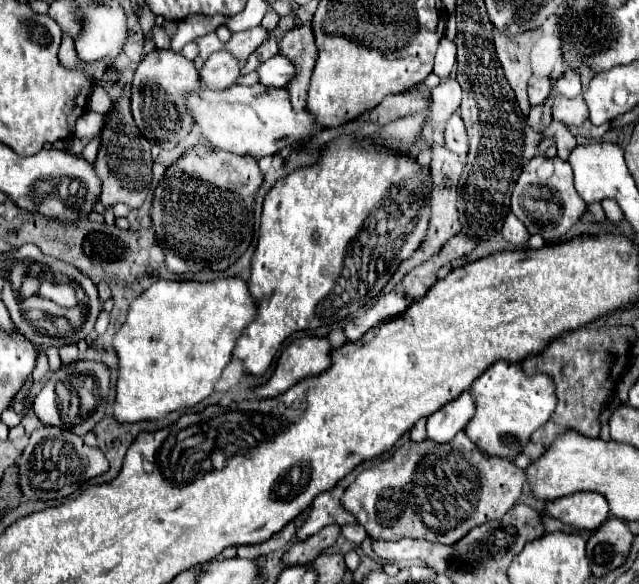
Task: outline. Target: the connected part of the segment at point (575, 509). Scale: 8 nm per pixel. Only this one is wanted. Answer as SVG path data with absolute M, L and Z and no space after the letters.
M575 492L553 502L547 500L545 510L563 524L587 532L597 530L609 516L607 500L597 492Z

